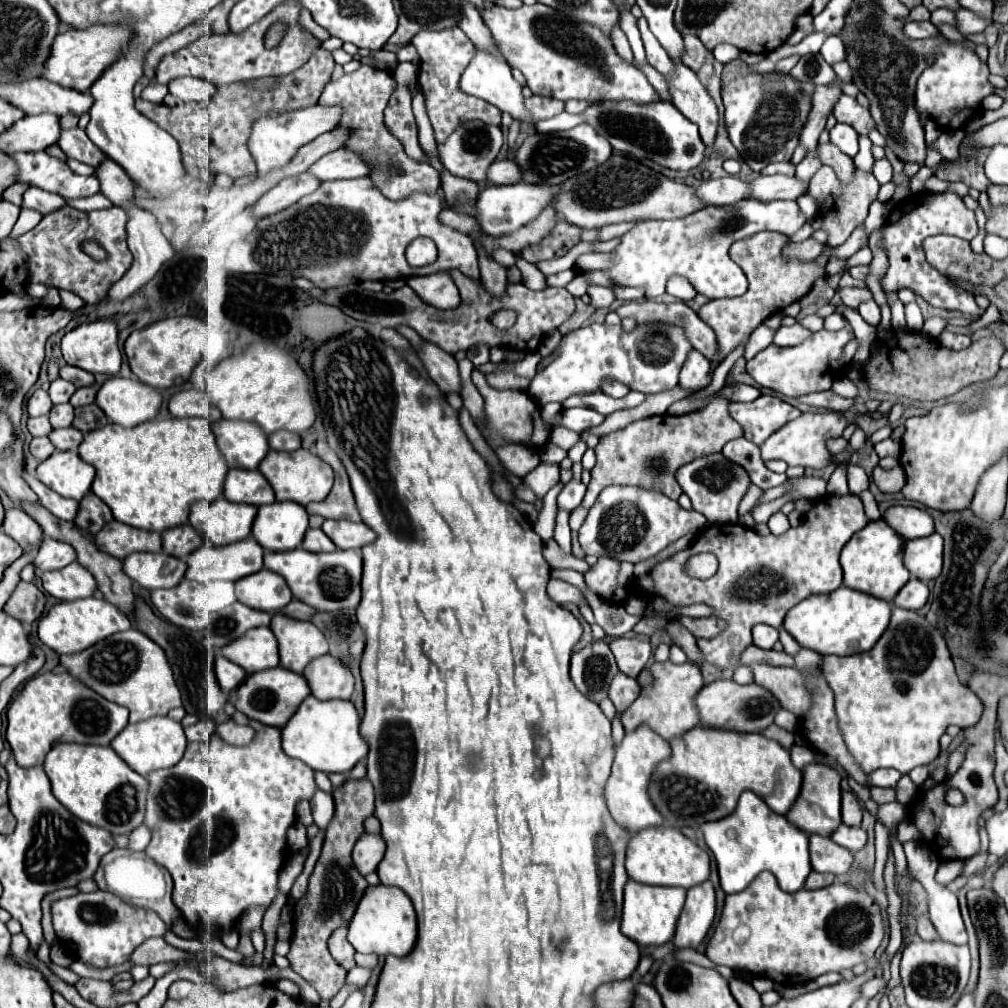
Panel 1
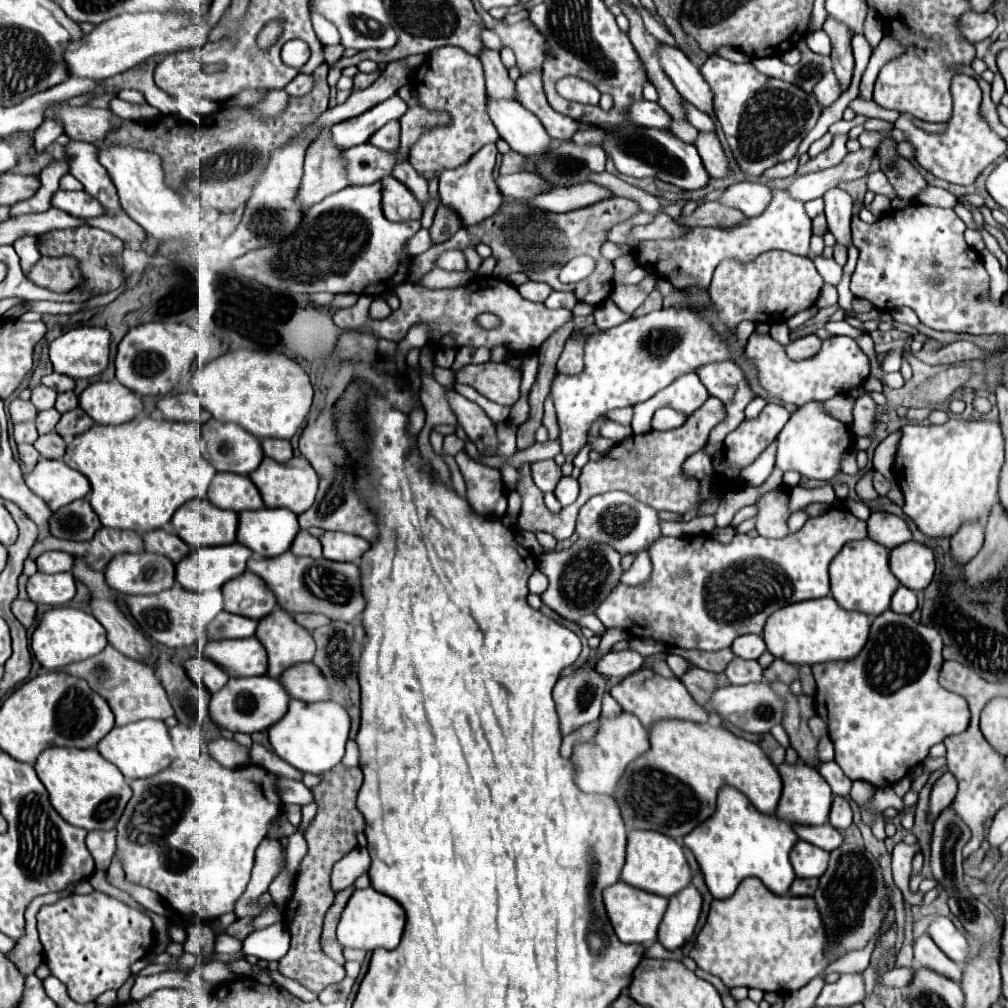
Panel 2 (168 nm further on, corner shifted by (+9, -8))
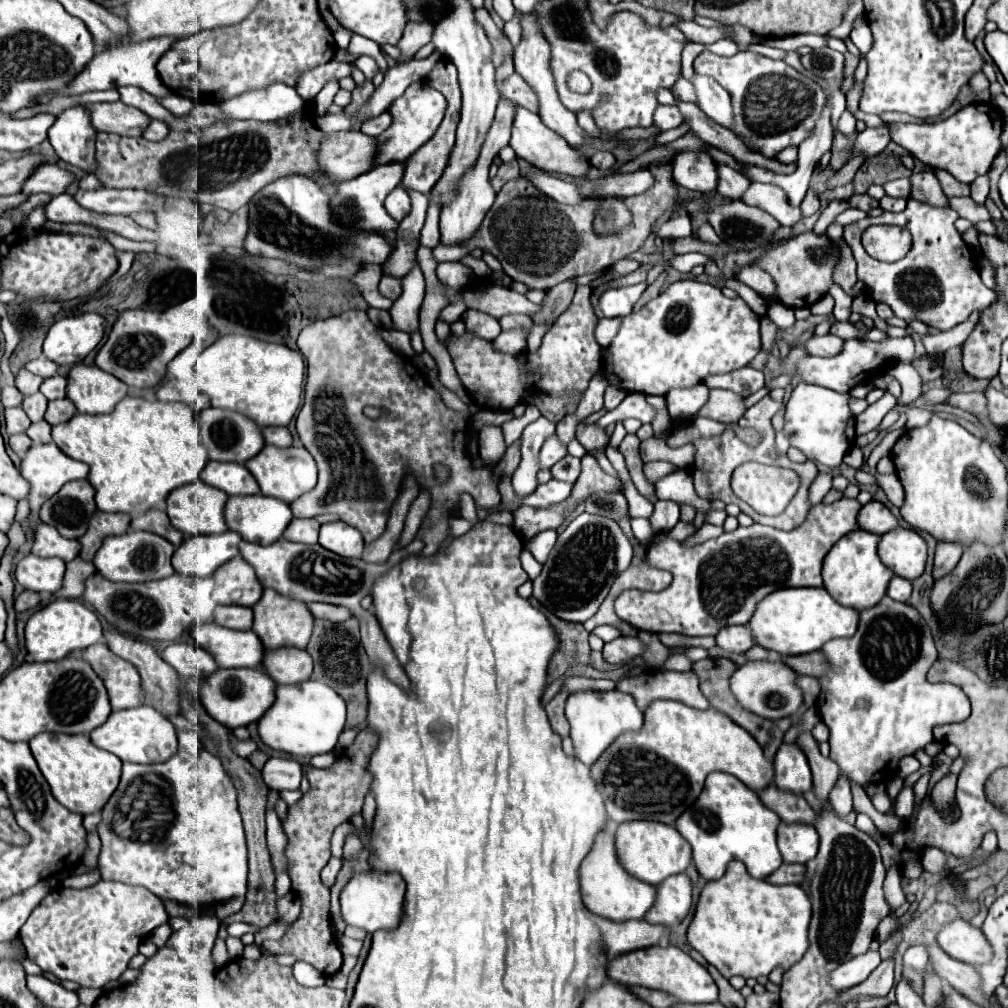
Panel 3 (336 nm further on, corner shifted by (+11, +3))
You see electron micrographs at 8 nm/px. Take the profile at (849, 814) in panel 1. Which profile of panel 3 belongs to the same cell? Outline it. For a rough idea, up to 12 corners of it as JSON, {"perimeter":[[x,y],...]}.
{"perimeter":[[838,778],[828,804],[840,816],[852,812],[846,778]]}

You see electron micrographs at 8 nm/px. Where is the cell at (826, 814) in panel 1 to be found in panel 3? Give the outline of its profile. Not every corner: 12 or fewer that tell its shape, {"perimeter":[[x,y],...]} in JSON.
{"perimeter":[[782,744],[774,756],[780,790],[806,794],[812,772],[796,744]]}

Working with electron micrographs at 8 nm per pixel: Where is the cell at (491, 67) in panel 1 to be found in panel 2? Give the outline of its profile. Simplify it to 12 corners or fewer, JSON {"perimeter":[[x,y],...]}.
{"perimeter":[[488,97],[488,115],[512,151],[540,157],[552,137],[516,101]]}

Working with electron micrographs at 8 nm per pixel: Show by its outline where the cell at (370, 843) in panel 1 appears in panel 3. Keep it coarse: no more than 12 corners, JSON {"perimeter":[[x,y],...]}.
{"perimeter":[[330,858],[322,882],[330,888],[342,868],[342,858]]}

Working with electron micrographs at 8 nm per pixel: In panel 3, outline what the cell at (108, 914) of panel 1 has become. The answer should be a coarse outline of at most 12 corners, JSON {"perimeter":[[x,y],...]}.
{"perimeter":[[114,880],[56,888],[20,930],[30,960],[104,988],[168,914]]}

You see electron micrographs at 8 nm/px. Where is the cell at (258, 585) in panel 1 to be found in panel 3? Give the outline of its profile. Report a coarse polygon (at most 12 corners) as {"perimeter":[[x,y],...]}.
{"perimeter":[[240,556],[214,572],[218,604],[254,606],[262,584]]}

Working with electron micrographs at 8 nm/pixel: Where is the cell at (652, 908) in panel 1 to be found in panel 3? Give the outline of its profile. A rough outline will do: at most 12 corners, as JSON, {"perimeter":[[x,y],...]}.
{"perimeter":[[614,830],[580,866],[582,900],[612,922],[642,920],[656,888],[616,860]]}

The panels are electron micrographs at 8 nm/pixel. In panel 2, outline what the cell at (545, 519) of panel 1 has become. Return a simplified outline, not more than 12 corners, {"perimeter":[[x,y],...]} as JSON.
{"perimeter":[[554,459],[530,465],[540,491],[554,491],[562,477]]}

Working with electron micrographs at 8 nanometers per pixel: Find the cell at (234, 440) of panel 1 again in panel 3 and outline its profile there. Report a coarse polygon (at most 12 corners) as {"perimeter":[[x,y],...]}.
{"perimeter":[[200,412],[210,460],[244,464],[264,446],[238,412]]}

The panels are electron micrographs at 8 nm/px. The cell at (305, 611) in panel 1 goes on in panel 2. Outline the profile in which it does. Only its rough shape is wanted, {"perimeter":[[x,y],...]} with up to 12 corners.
{"perimeter":[[294,615],[308,631],[330,623],[324,615]]}

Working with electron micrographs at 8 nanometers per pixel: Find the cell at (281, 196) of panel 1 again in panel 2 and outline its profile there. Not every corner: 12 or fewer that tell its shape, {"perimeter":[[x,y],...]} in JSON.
{"perimeter":[[330,127],[306,151],[298,201],[304,207],[348,187]]}

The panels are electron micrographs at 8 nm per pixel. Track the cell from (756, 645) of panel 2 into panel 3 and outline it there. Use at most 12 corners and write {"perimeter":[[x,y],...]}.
{"perimeter":[[728,626],[716,644],[730,652],[748,652],[756,642],[748,626]]}

